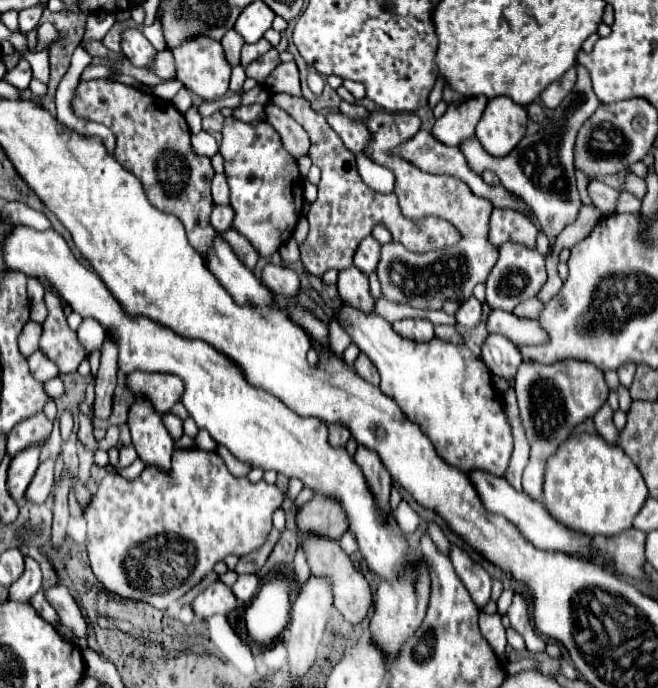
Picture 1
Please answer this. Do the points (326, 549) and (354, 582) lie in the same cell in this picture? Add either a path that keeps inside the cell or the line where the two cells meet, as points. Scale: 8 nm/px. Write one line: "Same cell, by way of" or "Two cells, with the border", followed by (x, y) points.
Same cell, by way of (335, 569)

